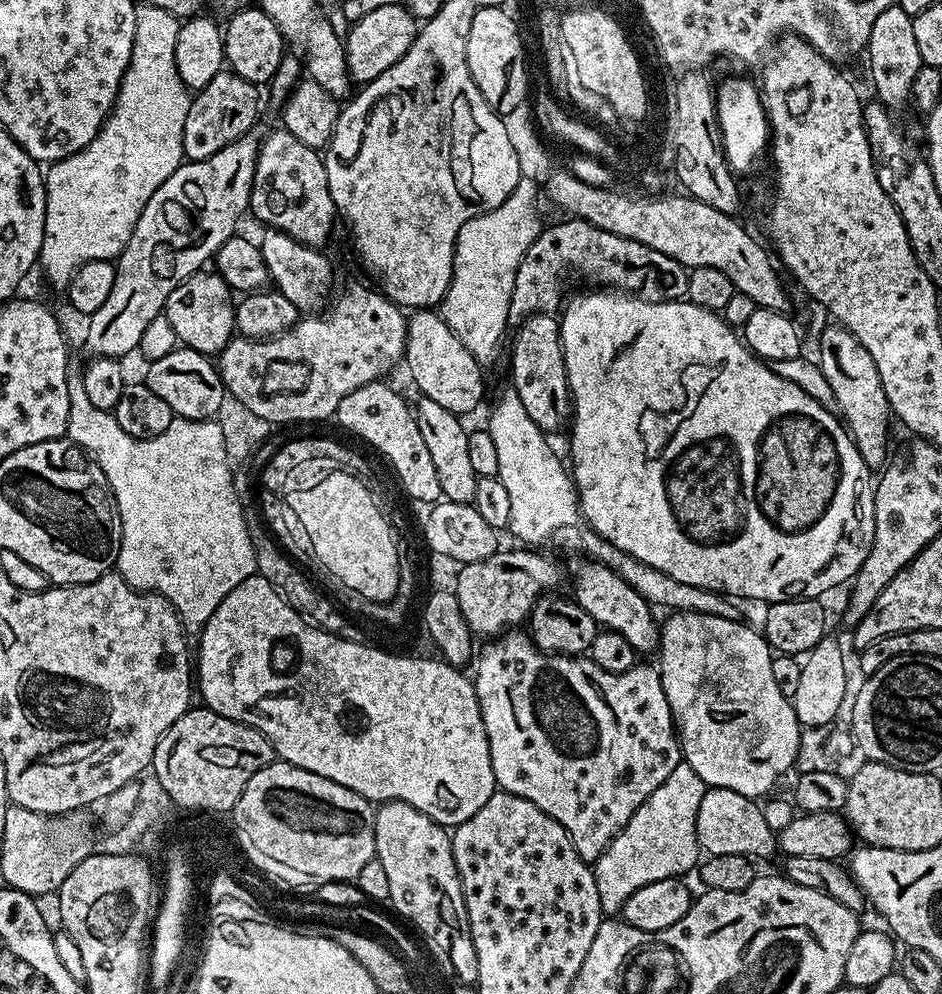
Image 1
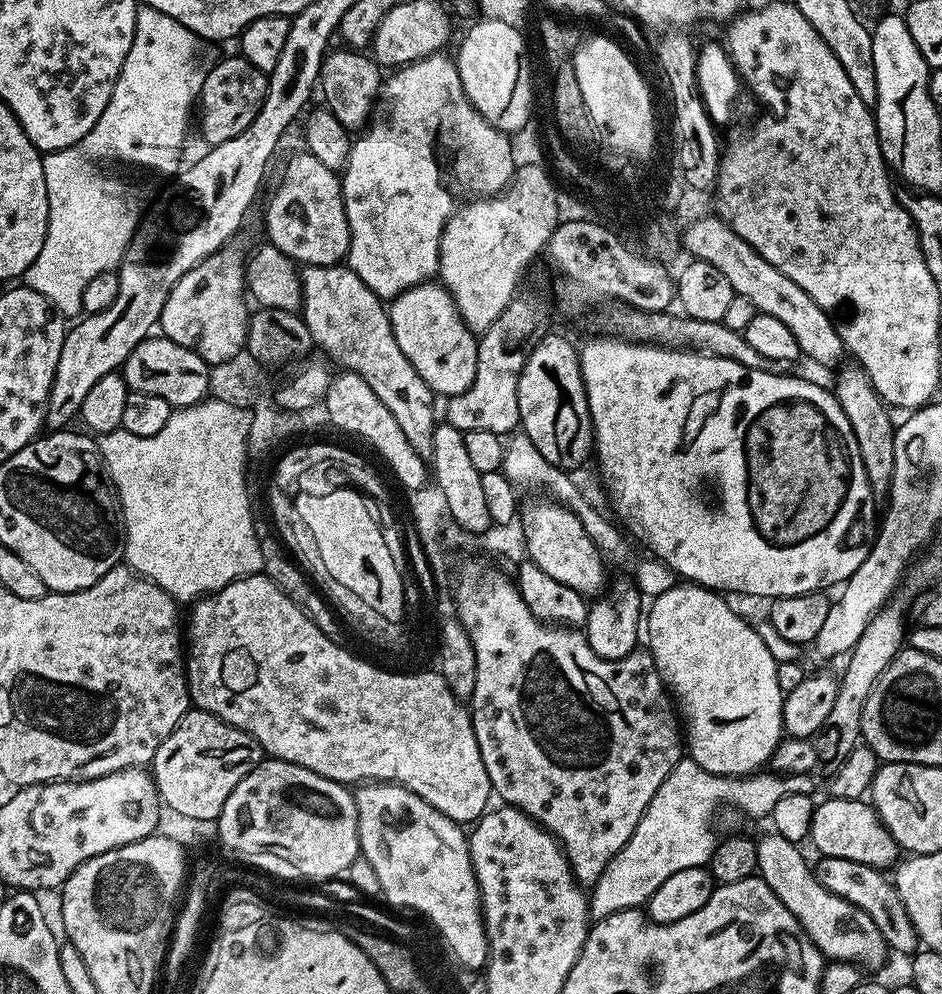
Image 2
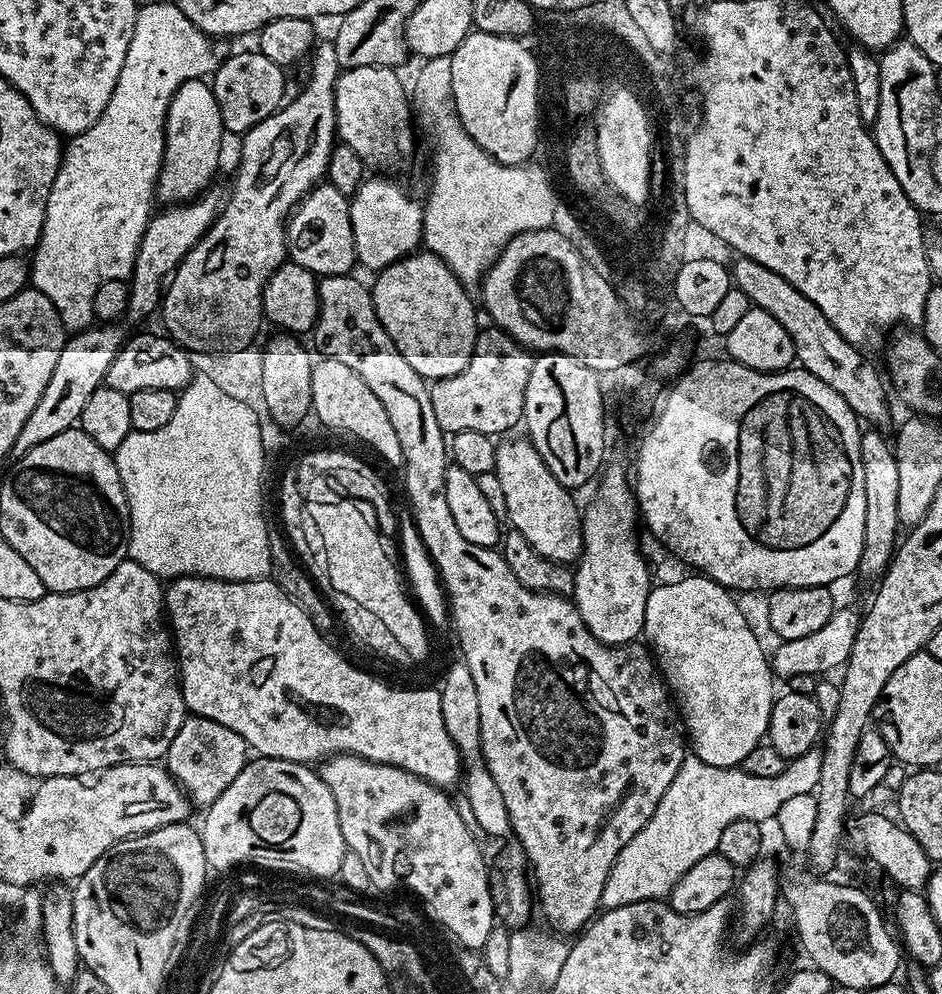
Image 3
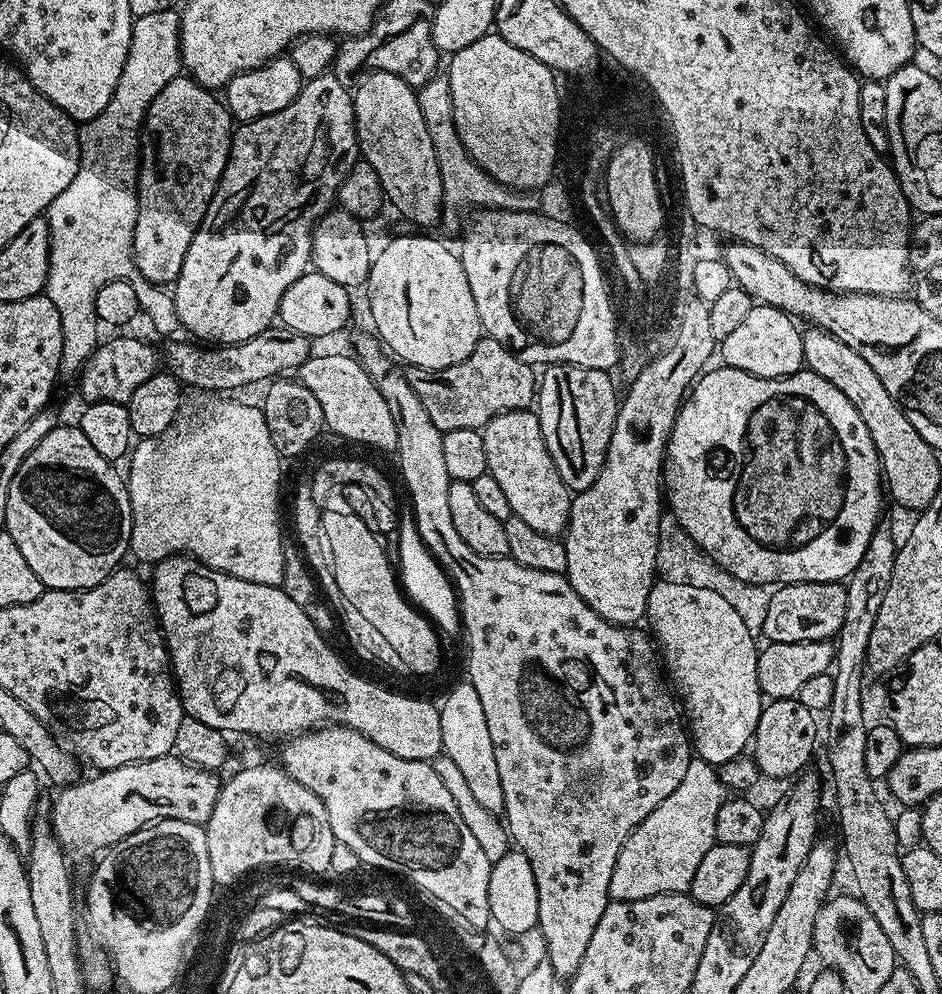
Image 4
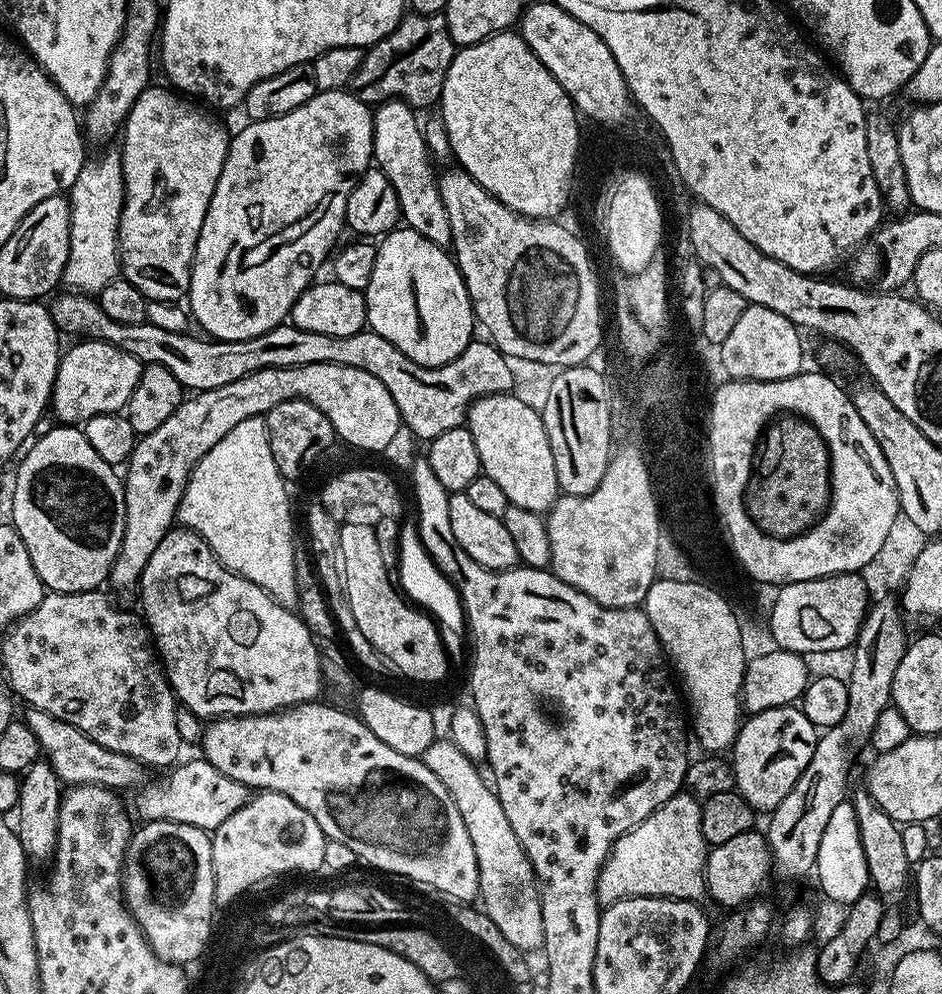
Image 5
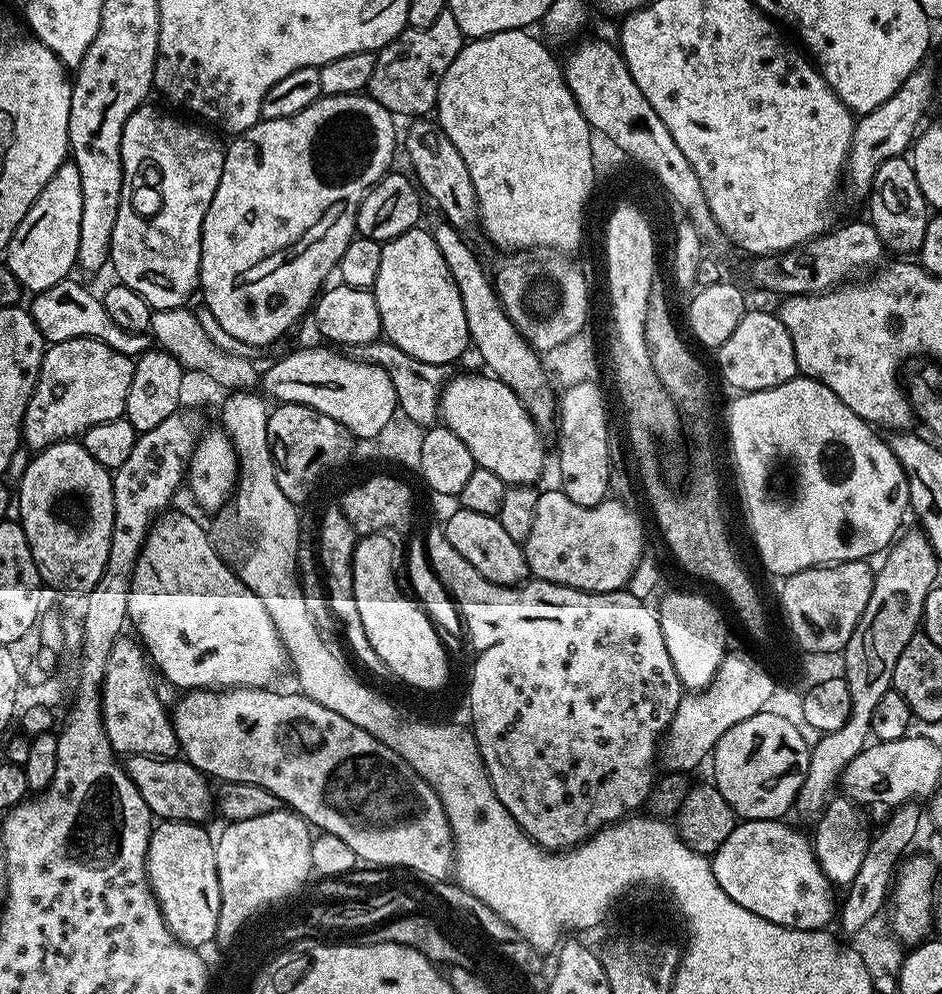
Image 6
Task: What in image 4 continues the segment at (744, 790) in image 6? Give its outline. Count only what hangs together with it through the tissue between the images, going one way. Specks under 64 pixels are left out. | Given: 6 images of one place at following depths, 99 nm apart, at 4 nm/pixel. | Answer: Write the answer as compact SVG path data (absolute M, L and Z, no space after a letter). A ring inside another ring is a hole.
M796 698L765 703L760 709L754 737L754 759L757 769L768 776L795 777L803 773L809 767L808 759L816 748L815 718L817 717L814 712Z

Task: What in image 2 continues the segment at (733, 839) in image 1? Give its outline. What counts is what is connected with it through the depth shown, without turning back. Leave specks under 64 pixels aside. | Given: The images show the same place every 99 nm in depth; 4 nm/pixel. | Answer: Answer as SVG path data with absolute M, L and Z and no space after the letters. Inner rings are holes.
M775 832L759 837L756 843L757 873L770 890L774 890L779 901L798 918L804 932L818 946L825 959L850 961L865 969L880 967L888 955L888 947L874 920L860 907L830 894L813 875L809 861L806 862L799 849L801 847L797 843Z

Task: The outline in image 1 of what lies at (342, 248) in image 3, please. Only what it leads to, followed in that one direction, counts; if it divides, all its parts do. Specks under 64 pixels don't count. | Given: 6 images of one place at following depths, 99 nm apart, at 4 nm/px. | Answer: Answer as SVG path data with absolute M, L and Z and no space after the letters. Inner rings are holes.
M283 130L265 135L256 159L250 212L268 224L264 226L269 229L284 232L303 244L324 246L332 232L332 223L338 220L338 213L330 198L321 153Z

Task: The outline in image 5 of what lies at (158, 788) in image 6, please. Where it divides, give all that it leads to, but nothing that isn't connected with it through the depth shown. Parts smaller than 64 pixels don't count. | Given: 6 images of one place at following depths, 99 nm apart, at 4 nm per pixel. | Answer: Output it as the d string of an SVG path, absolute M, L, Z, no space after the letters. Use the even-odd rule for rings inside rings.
M28 708L23 713L25 724L34 730L34 738L38 738L43 759L58 774L61 785L75 786L78 784L97 784L103 788L121 790L132 788L136 790L145 783L145 765L130 758L126 754L118 754L114 750L106 750L106 746L98 746L98 742L91 740L78 726L70 726L70 722L62 722L62 718L54 718L54 714L46 714L46 710Z

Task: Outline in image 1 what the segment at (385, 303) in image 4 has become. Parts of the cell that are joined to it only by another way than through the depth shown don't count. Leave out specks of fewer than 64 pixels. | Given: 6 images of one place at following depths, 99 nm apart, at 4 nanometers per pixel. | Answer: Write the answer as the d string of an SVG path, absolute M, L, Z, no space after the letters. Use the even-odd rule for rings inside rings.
M416 310L408 316L408 341L404 360L406 365L408 364L408 372L412 375L413 382L420 387L419 395L423 399L438 402L438 406L446 406L446 410L456 413L461 418L467 417L467 412L474 411L483 402L484 376L480 373L483 372L482 365L476 361L474 354L470 354L470 350L466 350L458 334L454 334L454 330L446 326L444 317L439 311Z

